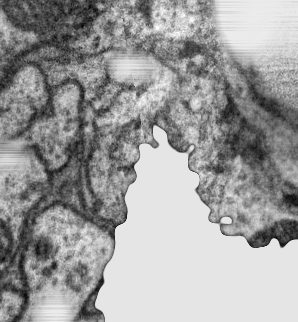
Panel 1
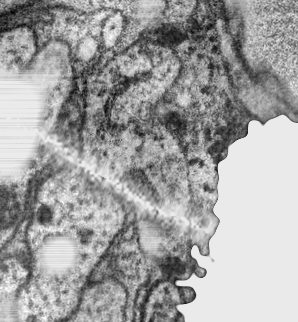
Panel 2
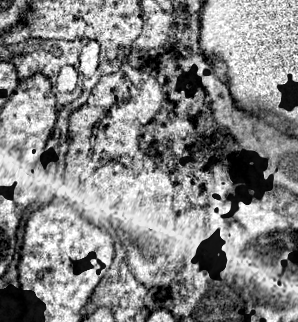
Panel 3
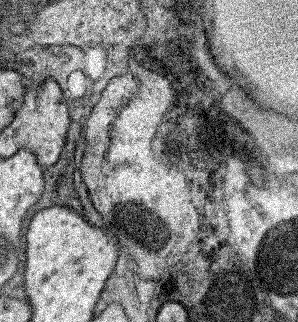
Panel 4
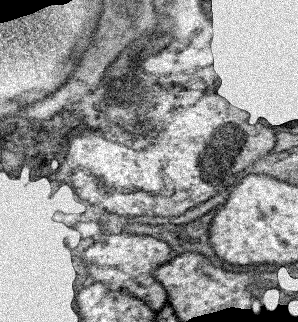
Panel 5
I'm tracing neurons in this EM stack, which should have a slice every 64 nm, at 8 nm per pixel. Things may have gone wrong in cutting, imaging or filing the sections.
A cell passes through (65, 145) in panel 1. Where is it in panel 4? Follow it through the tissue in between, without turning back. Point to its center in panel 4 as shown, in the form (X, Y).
(42, 125)

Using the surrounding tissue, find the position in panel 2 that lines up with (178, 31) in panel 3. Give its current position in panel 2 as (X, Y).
(199, 6)

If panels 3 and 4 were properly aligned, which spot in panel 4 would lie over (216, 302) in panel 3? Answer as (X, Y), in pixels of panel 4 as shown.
(225, 290)

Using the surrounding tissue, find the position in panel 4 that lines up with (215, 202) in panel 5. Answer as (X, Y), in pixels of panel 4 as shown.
(91, 215)

